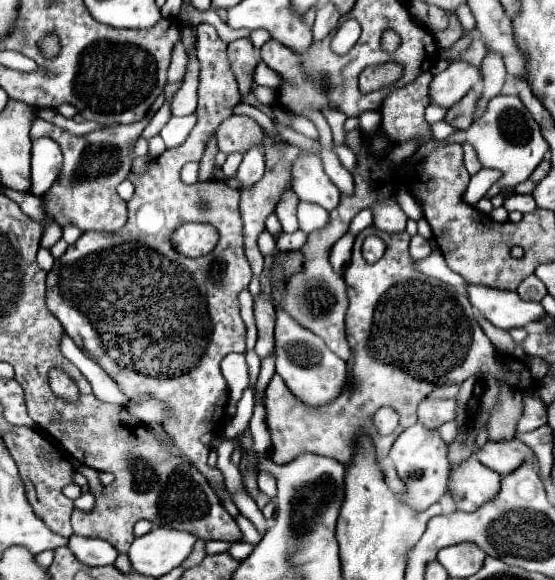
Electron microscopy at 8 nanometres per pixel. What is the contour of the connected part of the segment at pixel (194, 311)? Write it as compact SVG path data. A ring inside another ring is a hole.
M197 26L197 58L201 62L201 72L195 128L181 146L169 148L161 156L153 158L145 174L129 176L135 186L135 194L129 200L127 224L119 232L83 232L81 238L71 244L59 260L55 260L55 266L47 274L47 306L63 324L65 332L73 338L73 342L77 342L79 348L97 360L105 372L121 372L121 386L131 400L159 398L169 404L169 418L163 422L163 430L209 480L211 488L219 496L225 492L223 476L217 468L207 466L209 448L201 442L201 436L215 432L225 420L229 392L219 364L231 352L245 352L245 324L239 316L237 294L249 286L253 274L243 252L239 190L229 188L223 180L185 186L179 178L179 170L185 162L199 162L207 138L211 138L219 124L233 114L233 108L241 100L237 80L229 70L225 48L227 44L219 38L213 26ZM185 222L213 224L219 230L217 246L199 258L189 258L177 252L171 236L175 228Z

